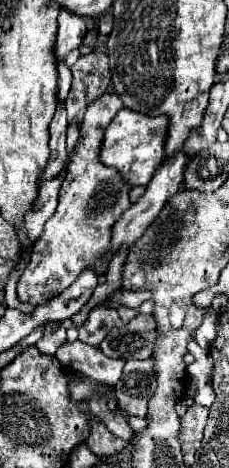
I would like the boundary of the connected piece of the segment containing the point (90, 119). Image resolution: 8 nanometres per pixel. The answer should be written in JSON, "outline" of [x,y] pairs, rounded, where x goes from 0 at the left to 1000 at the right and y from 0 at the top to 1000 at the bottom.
{"outline":[[[454,199],[428,216],[393,220],[349,271],[349,301],[332,327],[314,331],[297,374],[262,400],[245,455],[201,476],[183,511],[166,511],[140,532],[131,562],[87,588],[79,639],[96,647],[131,647],[148,656],[210,647],[227,635],[262,630],[306,605],[323,605],[341,588],[376,575],[410,575],[428,592],[463,583],[472,562],[437,553],[463,545],[463,536],[480,536],[489,485],[524,468],[524,459],[576,438],[576,400],[498,357],[463,357],[437,348],[454,280],[533,229],[533,212],[507,199]]]}

